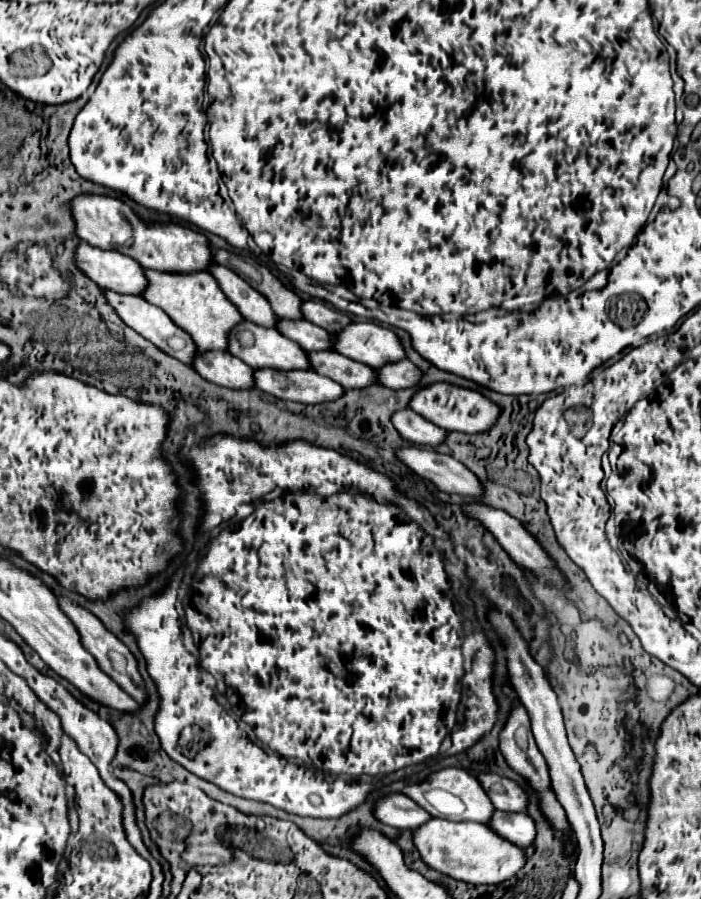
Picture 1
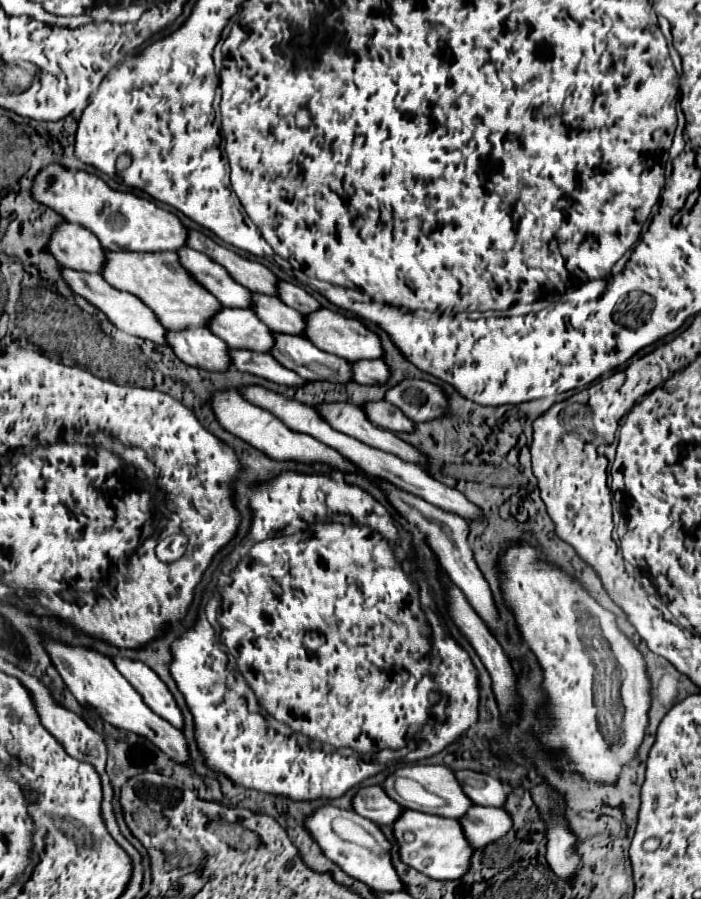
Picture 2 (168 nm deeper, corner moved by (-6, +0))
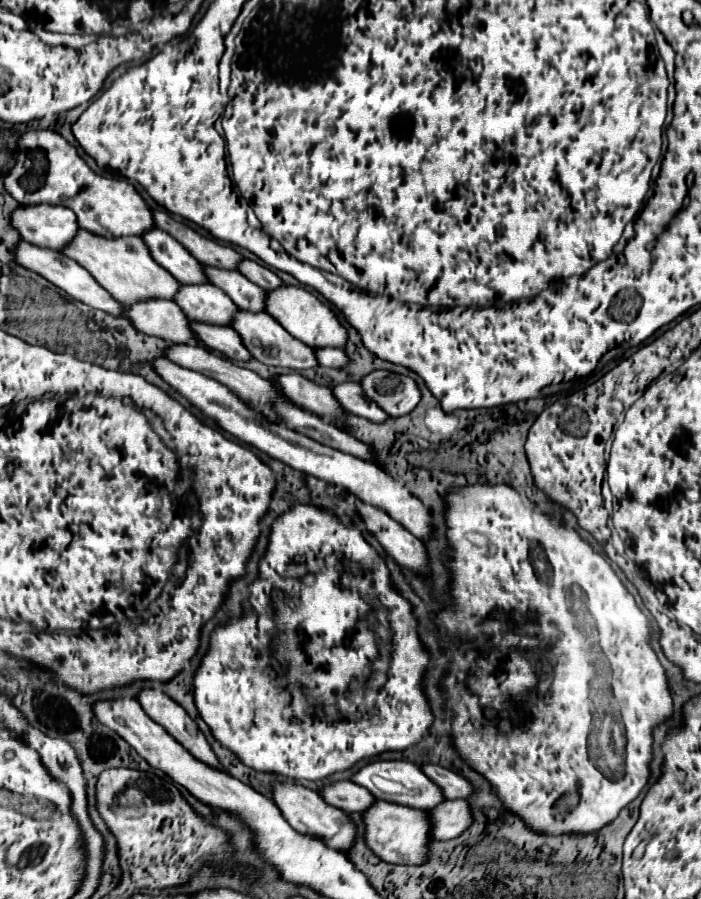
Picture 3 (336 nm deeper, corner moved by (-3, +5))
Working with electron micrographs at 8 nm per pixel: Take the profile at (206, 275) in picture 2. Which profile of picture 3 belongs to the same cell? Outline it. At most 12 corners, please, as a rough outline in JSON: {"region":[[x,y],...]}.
{"region":[[156,228],[142,240],[182,284],[208,284],[200,264],[178,240]]}

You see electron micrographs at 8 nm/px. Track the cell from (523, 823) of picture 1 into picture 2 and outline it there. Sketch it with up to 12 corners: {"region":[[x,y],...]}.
{"region":[[501,807],[471,809],[459,819],[475,849],[497,841],[511,829]]}

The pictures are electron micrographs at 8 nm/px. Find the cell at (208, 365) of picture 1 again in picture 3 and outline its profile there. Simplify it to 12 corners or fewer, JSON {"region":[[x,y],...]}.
{"region":[[170,300],[128,306],[144,334],[198,344],[184,310]]}

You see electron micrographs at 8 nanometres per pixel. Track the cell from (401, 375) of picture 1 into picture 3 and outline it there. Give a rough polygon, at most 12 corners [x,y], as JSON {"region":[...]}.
{"region":[[318,348],[320,366],[346,368],[348,354],[338,348]]}

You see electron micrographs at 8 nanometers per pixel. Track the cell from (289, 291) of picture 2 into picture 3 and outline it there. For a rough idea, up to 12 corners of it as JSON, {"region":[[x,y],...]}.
{"region":[[244,260],[240,274],[254,284],[278,290],[284,284],[272,270]]}

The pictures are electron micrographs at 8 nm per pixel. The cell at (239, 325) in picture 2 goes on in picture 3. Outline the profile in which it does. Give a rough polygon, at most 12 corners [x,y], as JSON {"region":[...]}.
{"region":[[212,284],[184,286],[180,304],[190,320],[232,326],[240,310]]}

